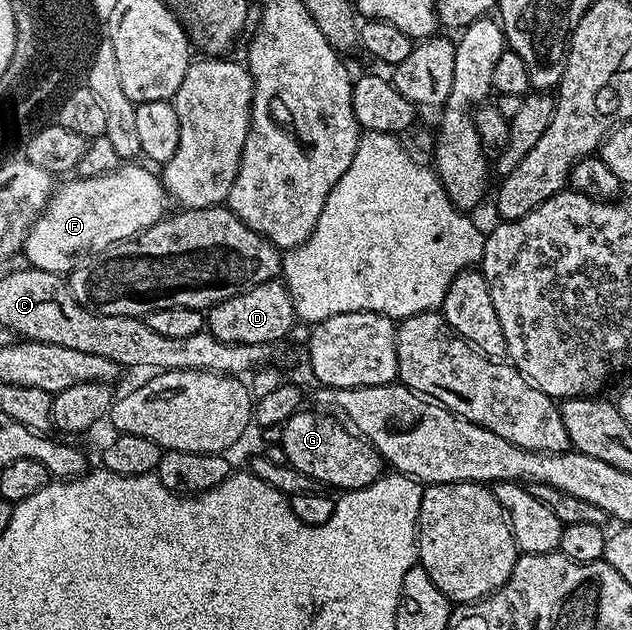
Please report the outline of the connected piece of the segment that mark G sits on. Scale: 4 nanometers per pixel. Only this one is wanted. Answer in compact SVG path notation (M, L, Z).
M319 410L314 411L295 412L283 424L282 446L290 467L301 470L301 474L311 477L312 481L319 483L320 480L323 484L332 484L338 490L364 488L384 475L385 461L372 444L352 434L346 427L338 428L330 415Z

